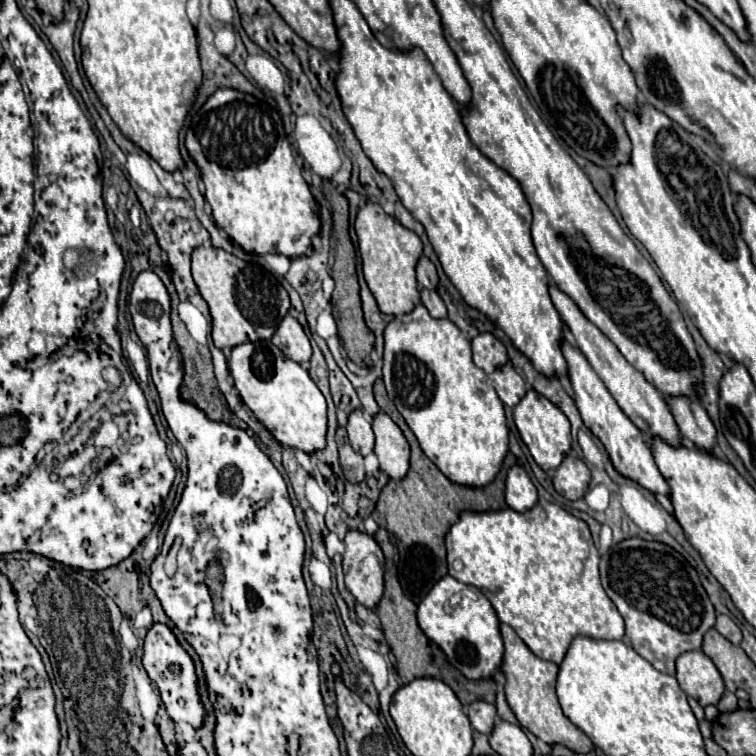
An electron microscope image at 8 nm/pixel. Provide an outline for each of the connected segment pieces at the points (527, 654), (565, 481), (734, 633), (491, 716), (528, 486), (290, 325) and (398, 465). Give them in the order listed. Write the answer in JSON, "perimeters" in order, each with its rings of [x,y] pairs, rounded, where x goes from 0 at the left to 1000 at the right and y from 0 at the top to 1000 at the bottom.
{"perimeters":[[[[661,828],[664,844],[667,844],[667,878],[664,889],[669,894],[669,926],[677,934],[685,955],[690,963],[701,966],[709,976],[720,979],[722,984],[743,984],[759,995],[783,995],[786,984],[783,979],[762,963],[743,942],[738,921],[735,921],[735,894],[738,894],[738,881],[733,876],[717,873],[704,860],[690,849],[690,844],[672,828]]],[[[751,601],[746,611],[735,619],[730,640],[733,640],[733,648],[746,659],[767,661],[778,648],[780,622],[762,601]]],[[[958,812],[950,815],[950,820],[947,820],[947,833],[950,833],[958,844],[963,844],[968,852],[979,852],[979,847],[981,847],[979,831],[976,831],[963,815],[958,815]]],[[[627,929],[619,934],[619,950],[624,955],[624,963],[635,971],[648,971],[656,955],[656,934],[646,929]]],[[[677,616],[672,624],[669,664],[683,677],[698,677],[712,667],[712,648],[690,616]]],[[[384,415],[370,426],[365,442],[360,444],[360,455],[368,458],[384,476],[394,481],[405,484],[413,474],[413,458],[410,458],[407,444],[397,434],[397,426],[386,423]]],[[[503,545],[495,550],[492,556],[492,569],[497,574],[497,593],[495,593],[495,601],[500,603],[503,608],[503,619],[521,635],[521,638],[529,638],[542,614],[540,614],[540,606],[542,606],[542,590],[532,574],[532,569],[521,561],[521,556]]]]}

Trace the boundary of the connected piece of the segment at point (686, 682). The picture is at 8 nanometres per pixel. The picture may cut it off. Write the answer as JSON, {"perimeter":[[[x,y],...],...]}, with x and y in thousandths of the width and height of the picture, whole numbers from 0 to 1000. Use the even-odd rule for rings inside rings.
{"perimeter":[[[926,860],[905,862],[902,868],[897,868],[894,899],[910,921],[923,926],[926,934],[937,934],[937,931],[947,934],[960,915],[960,907],[950,884]]]}

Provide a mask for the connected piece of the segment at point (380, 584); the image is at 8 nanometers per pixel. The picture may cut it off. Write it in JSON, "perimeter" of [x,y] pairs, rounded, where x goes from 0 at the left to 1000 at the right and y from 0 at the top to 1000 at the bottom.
{"perimeter":[[[471,701],[460,704],[455,720],[458,778],[471,796],[495,807],[508,786],[508,733],[489,706]]]}

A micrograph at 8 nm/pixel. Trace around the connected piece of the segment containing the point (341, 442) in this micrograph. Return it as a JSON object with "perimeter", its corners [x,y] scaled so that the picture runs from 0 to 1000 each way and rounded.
{"perimeter":[[[447,566],[444,585],[447,585],[447,598],[450,598],[450,616],[455,622],[458,635],[466,640],[479,638],[481,635],[481,606],[466,595],[455,566]]]}

